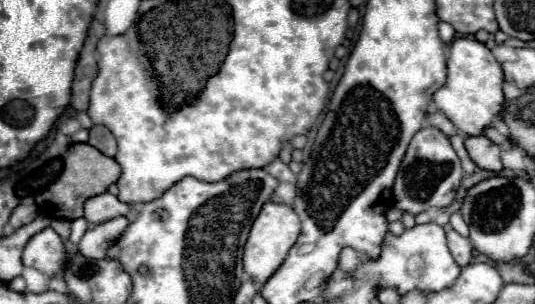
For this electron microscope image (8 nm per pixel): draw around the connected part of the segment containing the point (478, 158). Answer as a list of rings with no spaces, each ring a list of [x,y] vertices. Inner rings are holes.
[[[476,135],[476,137],[466,137],[464,139],[464,147],[470,155],[470,159],[486,171],[500,171],[502,169],[502,161],[500,161],[500,147],[496,143],[492,143],[488,137],[484,135]]]

